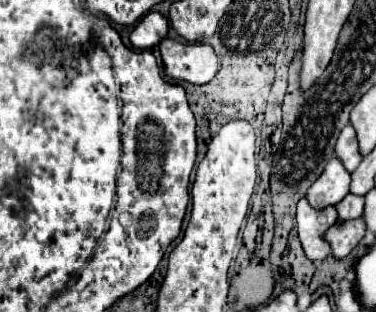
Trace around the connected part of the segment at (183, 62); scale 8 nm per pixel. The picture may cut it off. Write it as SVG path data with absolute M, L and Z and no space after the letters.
M164 38L160 44L160 54L164 62L164 72L182 82L206 84L220 70L218 58L208 44L182 44L170 38Z

